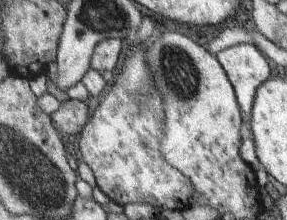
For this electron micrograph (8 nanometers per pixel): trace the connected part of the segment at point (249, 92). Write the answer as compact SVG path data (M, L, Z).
M241 44L216 55L232 80L240 108L250 116L261 85L271 79L271 65L254 44Z

